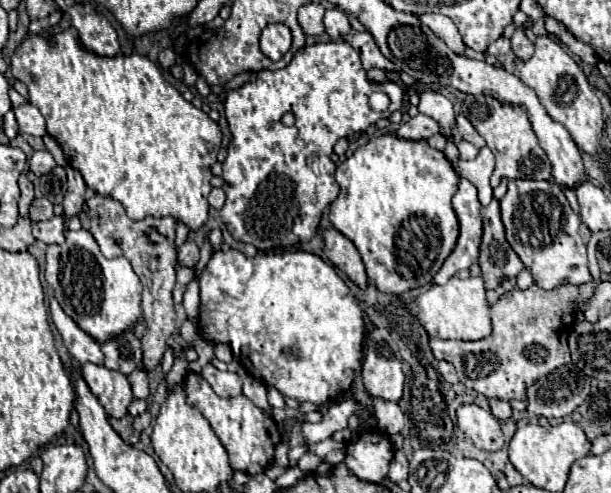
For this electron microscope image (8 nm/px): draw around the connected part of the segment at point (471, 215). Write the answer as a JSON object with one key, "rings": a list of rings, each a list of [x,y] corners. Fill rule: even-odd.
{"rings":[[[460,179],[452,205],[460,221],[460,237],[454,251],[444,261],[442,269],[434,275],[432,285],[444,285],[454,273],[458,273],[460,269],[468,269],[472,263],[478,261],[484,221],[480,201],[476,197],[476,187],[468,179]]]}

